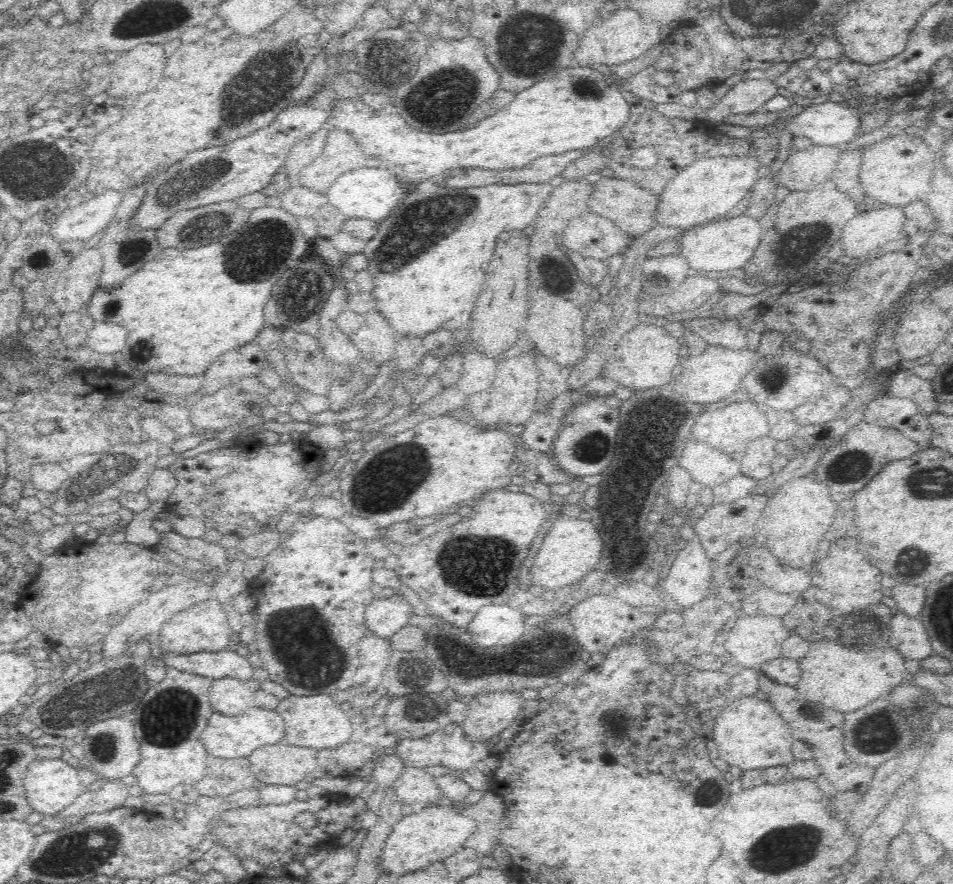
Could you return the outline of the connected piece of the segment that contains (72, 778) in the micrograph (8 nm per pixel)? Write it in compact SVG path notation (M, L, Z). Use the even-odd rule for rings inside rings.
M34 759L25 772L25 795L33 810L44 817L55 817L69 807L84 791L78 770L62 759Z

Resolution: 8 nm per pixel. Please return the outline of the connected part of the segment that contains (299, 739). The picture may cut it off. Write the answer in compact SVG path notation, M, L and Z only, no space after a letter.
M318 694L318 696L288 696L286 700L280 700L278 714L286 722L286 740L294 746L306 746L306 748L334 748L350 740L352 736L352 722L348 720L346 712L340 710L340 706L334 702L330 694Z

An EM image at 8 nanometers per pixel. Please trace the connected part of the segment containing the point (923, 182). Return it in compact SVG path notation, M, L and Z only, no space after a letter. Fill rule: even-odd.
M907 133L886 138L866 150L866 162L862 162L862 186L864 192L874 200L890 206L906 206L910 202L926 196L930 178L934 168L934 154L918 136L908 136Z

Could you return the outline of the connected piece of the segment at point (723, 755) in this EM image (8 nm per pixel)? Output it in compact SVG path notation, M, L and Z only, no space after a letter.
M754 696L736 700L730 706L725 706L715 721L713 740L716 740L720 752L715 760L723 766L732 764L732 766L740 766L742 770L756 770L778 764L790 764L795 760L790 750L794 744L792 728L788 726L786 720L778 716L778 712L768 702L762 702Z

